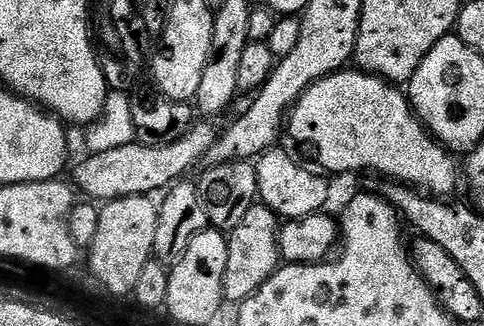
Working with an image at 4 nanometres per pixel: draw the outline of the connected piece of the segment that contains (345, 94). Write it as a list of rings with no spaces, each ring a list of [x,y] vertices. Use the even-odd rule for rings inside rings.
[[[354,71],[330,73],[317,83],[313,83],[301,95],[299,102],[292,107],[285,122],[286,132],[291,132],[295,141],[315,148],[315,157],[319,160],[318,168],[331,173],[380,173],[395,183],[418,187],[431,195],[451,195],[461,185],[461,165],[454,161],[452,154],[440,145],[419,116],[411,107],[408,94],[390,81],[384,81],[373,73]]]

